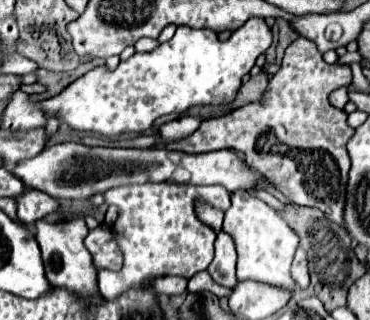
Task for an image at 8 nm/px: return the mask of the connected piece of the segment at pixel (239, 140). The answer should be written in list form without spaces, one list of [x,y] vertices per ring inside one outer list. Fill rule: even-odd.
[[[298,36],[286,48],[284,60],[282,60],[282,70],[270,78],[268,88],[264,90],[264,96],[258,102],[236,108],[234,112],[230,112],[226,116],[204,120],[194,134],[166,144],[166,148],[188,152],[188,154],[202,154],[202,152],[214,152],[214,150],[224,150],[224,148],[244,152],[246,164],[250,168],[258,170],[262,176],[266,176],[294,204],[314,206],[314,208],[322,210],[328,220],[344,226],[346,182],[348,182],[348,170],[350,170],[350,158],[346,152],[346,144],[352,138],[354,128],[348,126],[344,110],[336,110],[334,106],[330,106],[328,94],[336,88],[348,86],[350,82],[352,82],[350,66],[326,64],[322,54],[316,50],[316,44],[304,36]]]

